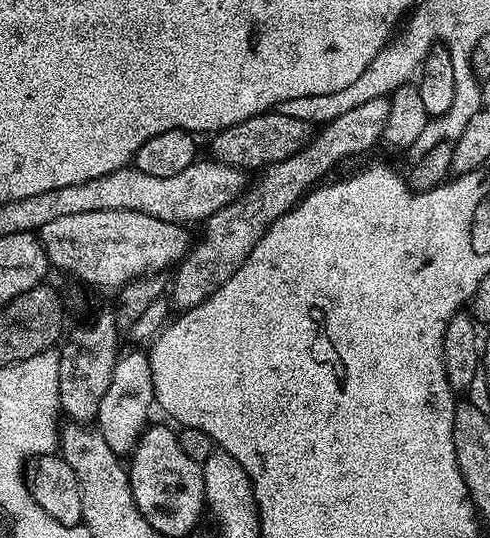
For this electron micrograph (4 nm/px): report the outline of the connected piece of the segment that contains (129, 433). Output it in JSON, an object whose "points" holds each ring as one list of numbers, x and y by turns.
{"points":[[147,352,128,353,117,356,114,375,110,375,110,387,98,407,95,424,98,426,102,439,117,455,128,455,140,442,140,437,150,424,152,409,156,405,154,379,150,371,150,359]]}

